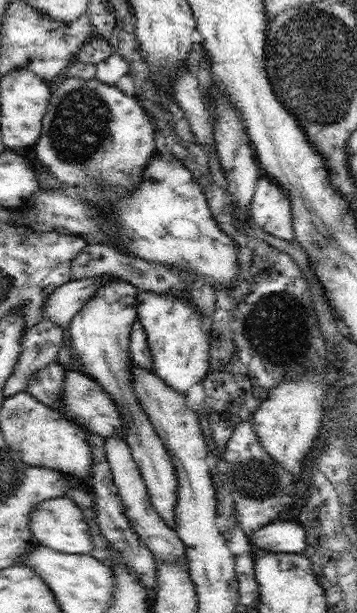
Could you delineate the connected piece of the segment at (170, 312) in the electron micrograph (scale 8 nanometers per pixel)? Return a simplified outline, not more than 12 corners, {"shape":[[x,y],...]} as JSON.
{"shape":[[140,290],[152,372],[186,394],[209,369],[211,337],[189,299]]}

